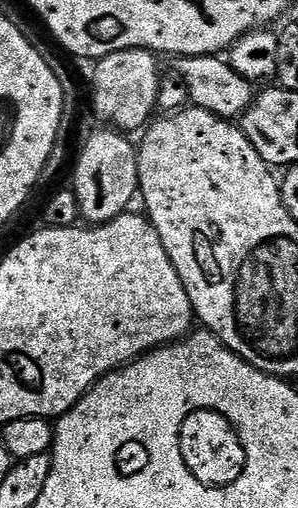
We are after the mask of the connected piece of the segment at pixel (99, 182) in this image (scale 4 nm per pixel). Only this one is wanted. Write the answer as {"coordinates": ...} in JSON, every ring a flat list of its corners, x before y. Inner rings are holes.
{"coordinates":[[101,127,98,133,93,133,85,141,85,146,80,146,79,152,75,157,75,164,73,169,73,182,71,188,74,195,79,199,79,211,82,218,89,225,105,225,109,221,113,221,130,208,129,205,139,193,139,186,137,183,137,145,134,144,124,132,118,131,112,127]]}

